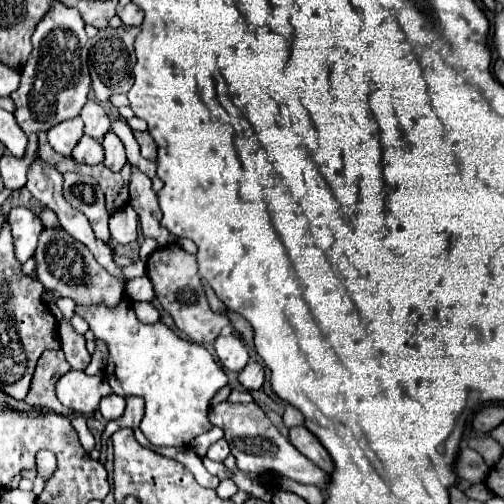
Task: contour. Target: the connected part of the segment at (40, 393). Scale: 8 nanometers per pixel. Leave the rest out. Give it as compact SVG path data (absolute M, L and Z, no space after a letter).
M61 349L43 353L43 357L39 357L39 365L35 367L35 375L25 403L29 403L31 407L45 407L73 419L73 411L63 406L55 397L55 383L67 371L71 371L71 365L67 363L65 353Z

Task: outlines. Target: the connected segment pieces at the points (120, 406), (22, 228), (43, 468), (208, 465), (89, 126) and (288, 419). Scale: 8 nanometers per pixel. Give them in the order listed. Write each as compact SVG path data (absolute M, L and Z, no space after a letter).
M107 395L101 399L99 403L99 413L103 415L105 421L111 421L111 419L119 419L125 411L125 399L119 397L119 395Z
M15 207L9 211L7 221L11 223L13 241L15 241L15 257L25 263L35 255L35 245L39 243L39 233L45 229L41 219L23 207Z
M41 451L37 455L37 469L39 469L39 473L33 481L33 493L35 495L39 495L43 491L43 481L55 471L55 455L51 451Z
M206 456L201 458L203 465L212 475L217 476L220 480L230 478L232 473L224 466L222 462L211 461Z
M87 101L87 105L81 111L81 119L85 123L85 135L101 141L105 137L105 133L109 131L111 123L103 111L103 107L95 101Z
M287 405L285 407L285 415L283 415L283 423L287 427L299 427L299 425L305 425L303 421L303 413L299 409L295 409L293 405Z

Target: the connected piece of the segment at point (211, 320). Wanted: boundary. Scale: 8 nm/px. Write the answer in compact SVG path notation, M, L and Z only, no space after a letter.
M177 243L159 247L147 261L147 273L155 287L161 307L173 317L179 331L183 331L191 341L195 341L199 345L209 345L217 339L221 329L225 325L229 325L229 317L213 313L205 299L205 291L203 291L203 285L201 285L199 273L197 273L195 255L185 253Z

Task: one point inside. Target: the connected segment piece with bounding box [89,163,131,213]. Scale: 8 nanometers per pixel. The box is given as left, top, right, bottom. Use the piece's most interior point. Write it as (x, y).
(114, 184)

